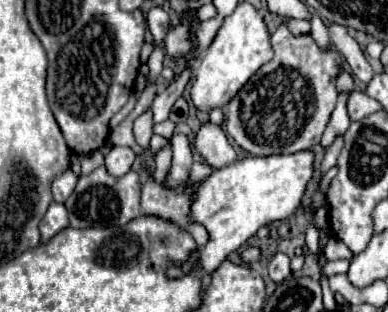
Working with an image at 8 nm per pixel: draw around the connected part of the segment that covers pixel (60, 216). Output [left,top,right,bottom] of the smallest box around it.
[39,202,69,242]

